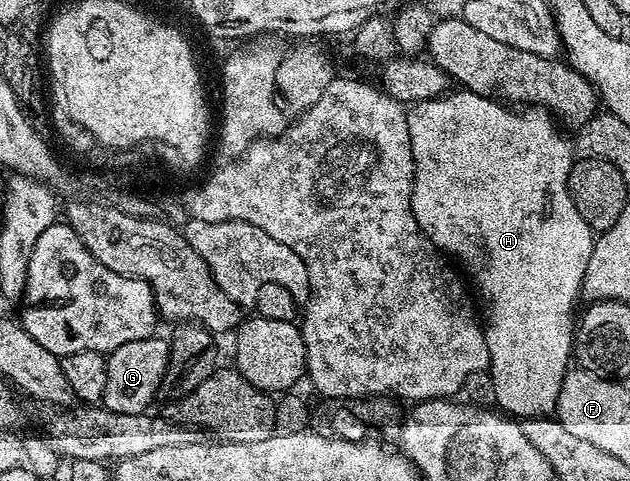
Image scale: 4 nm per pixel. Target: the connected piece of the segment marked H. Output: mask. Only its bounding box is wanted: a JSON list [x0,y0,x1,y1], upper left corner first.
[408,88,594,420]

